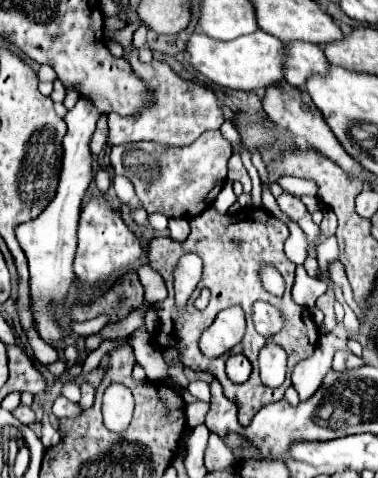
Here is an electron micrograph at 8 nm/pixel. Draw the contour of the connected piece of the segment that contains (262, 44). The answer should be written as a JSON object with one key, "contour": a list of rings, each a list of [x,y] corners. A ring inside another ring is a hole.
{"contour":[[[256,30],[248,36],[240,36],[230,42],[212,40],[204,34],[194,32],[186,42],[186,52],[192,68],[204,74],[210,82],[232,90],[258,90],[284,80],[284,66],[280,66],[280,46],[282,42],[278,38],[262,30]]]}

